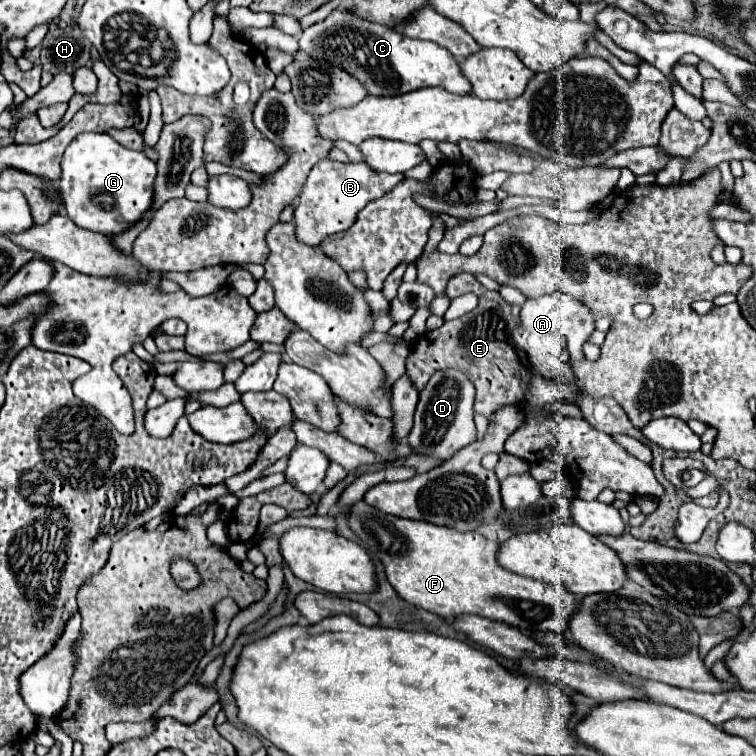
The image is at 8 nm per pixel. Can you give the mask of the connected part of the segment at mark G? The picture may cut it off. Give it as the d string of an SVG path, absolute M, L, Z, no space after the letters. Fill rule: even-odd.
M86 132L68 144L58 188L74 224L100 234L118 234L138 222L150 208L154 178L156 164L144 152L128 150L108 134Z

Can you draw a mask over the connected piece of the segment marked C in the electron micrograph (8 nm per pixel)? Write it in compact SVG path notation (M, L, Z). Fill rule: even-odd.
M336 8L326 20L306 28L300 36L300 50L314 60L334 64L358 78L370 96L396 96L426 86L442 86L452 94L472 92L458 62L450 52L446 52L446 48L434 42L408 38L394 28L374 24L372 20L362 20L348 8Z

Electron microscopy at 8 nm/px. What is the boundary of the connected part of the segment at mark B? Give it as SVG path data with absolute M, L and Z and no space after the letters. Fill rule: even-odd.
M330 158L320 160L308 174L308 180L304 184L304 190L298 198L296 210L294 210L294 222L296 222L296 236L308 246L318 246L326 236L342 232L350 228L356 220L356 214L372 200L382 198L390 188L394 188L404 174L382 174L374 172L368 164L342 164L334 162Z

